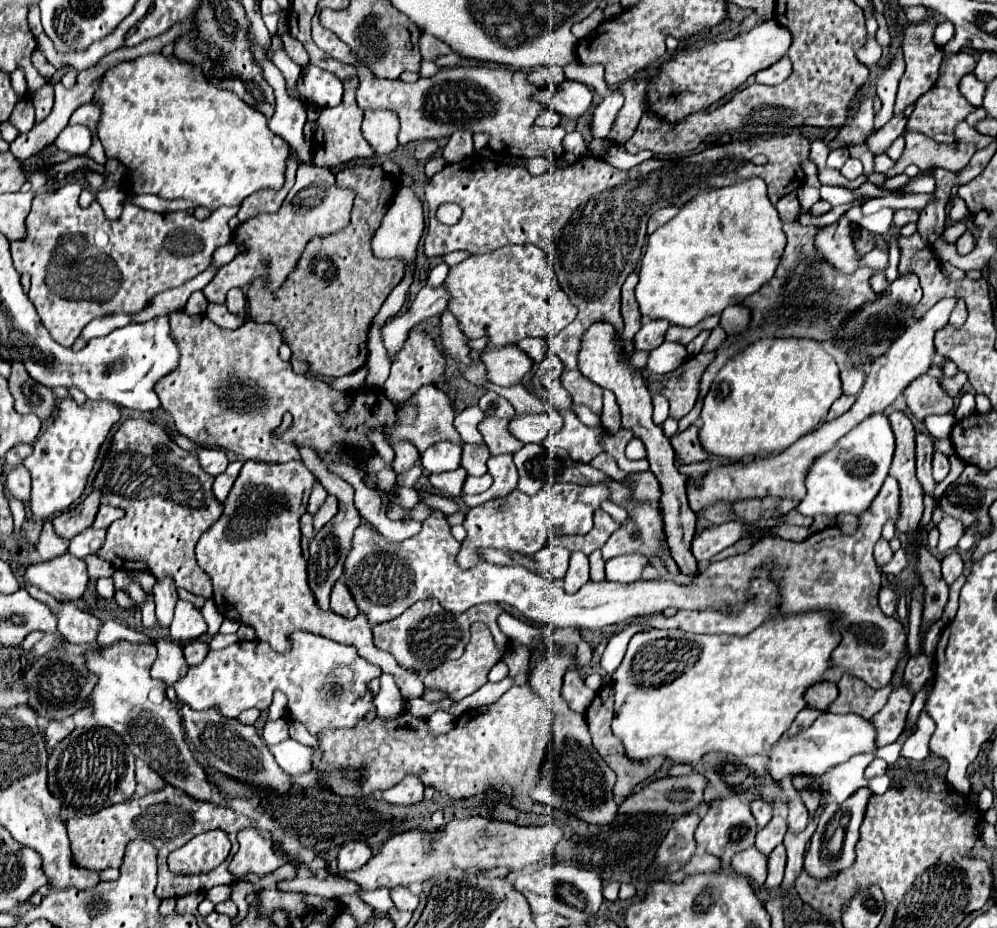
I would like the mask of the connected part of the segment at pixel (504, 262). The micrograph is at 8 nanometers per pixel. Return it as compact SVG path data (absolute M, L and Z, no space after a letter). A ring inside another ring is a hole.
M504 245L486 255L470 255L462 263L450 267L444 287L448 287L448 293L450 293L448 309L460 321L462 331L470 339L480 339L488 335L490 343L496 347L518 343L524 337L556 335L568 323L572 323L578 313L578 309L570 303L568 295L556 283L556 277L550 271L546 253L536 245Z

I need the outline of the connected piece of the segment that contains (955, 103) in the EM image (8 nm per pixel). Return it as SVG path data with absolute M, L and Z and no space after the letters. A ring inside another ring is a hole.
M956 53L948 61L944 61L942 69L940 69L938 83L918 99L914 111L912 111L912 115L908 119L908 129L920 131L920 133L924 133L926 137L930 137L930 139L934 139L938 143L954 143L954 127L956 127L956 123L964 121L966 115L970 111L974 111L974 107L958 91L958 83L966 73L974 71L974 67L976 67L976 59L972 55L968 55L968 53Z

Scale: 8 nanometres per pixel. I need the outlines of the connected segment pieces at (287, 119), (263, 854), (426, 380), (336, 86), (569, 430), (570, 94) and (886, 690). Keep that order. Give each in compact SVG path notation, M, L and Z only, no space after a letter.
M252 37L252 43L254 43L254 55L256 55L260 67L264 69L264 77L276 93L276 111L274 111L272 119L268 121L268 127L272 133L276 133L288 141L288 145L296 151L300 161L312 163L310 143L304 141L304 133L302 133L302 127L306 123L306 107L300 101L288 99L284 77L282 77L280 69L266 57L266 51L262 47L258 47L254 37Z
M254 827L240 829L238 843L240 843L240 851L232 857L228 865L228 871L238 879L244 879L248 873L264 877L270 871L276 871L278 867L282 867L284 863L294 863L296 867L304 865L300 857L292 857L286 851L278 855L278 851L274 849L274 841L264 839Z
M412 329L410 331L410 337L404 345L404 351L400 351L396 355L396 361L392 363L392 369L390 369L390 377L388 381L382 385L382 391L384 395L388 395L394 403L400 403L400 405L406 405L412 395L422 387L422 385L436 385L436 383L444 383L444 367L446 367L446 361L444 357L438 353L438 347L434 343L434 339L424 333L424 331L418 331L418 329Z
M306 65L298 79L300 99L314 107L334 107L342 101L342 83L330 71Z
M556 409L564 417L564 427L556 431L554 435L548 435L544 441L546 449L560 447L568 451L572 461L578 463L590 463L596 455L602 453L600 447L600 435L604 431L596 431L596 427L586 427L578 421L578 417L568 409Z
M562 81L560 85L542 87L542 91L536 93L536 101L546 109L556 111L558 115L578 119L592 105L592 91L584 83Z
M844 673L836 685L840 693L834 699L834 703L828 707L828 711L830 713L856 713L864 719L870 719L872 715L876 715L884 707L892 691L892 683L882 689L872 689L848 673Z

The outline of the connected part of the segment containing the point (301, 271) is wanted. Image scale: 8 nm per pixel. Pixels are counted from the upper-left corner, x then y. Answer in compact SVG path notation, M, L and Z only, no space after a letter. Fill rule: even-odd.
M354 165L336 173L336 185L352 187L352 191L356 191L348 227L324 237L310 239L310 243L304 247L298 259L296 269L292 271L292 275L288 275L288 279L282 283L280 289L268 291L266 279L256 279L246 291L250 319L256 323L278 325L284 335L284 343L292 349L292 357L308 361L310 371L314 375L326 375L326 377L342 377L366 365L368 331L372 325L372 319L380 311L390 291L404 279L404 273L406 273L406 261L378 259L374 257L372 245L370 245L372 235L378 231L380 221L400 187L398 179L388 175L380 165Z

